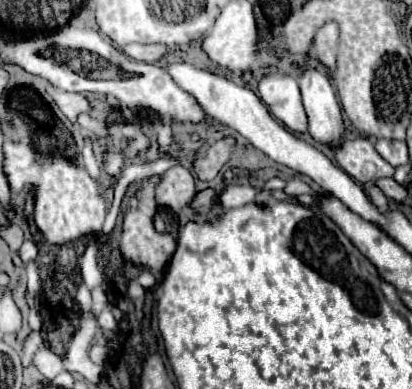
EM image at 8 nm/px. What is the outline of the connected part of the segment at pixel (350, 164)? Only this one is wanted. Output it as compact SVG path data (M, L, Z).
M363 136L345 140L345 144L335 150L335 160L359 184L391 178L395 172L395 168L377 154L373 142Z

